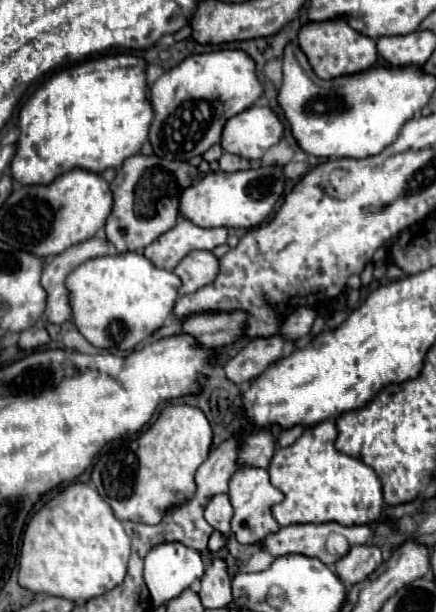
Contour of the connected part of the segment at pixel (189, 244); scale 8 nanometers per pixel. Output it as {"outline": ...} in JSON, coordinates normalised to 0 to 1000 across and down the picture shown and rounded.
{"outline":[[[408,358],[408,364],[372,381],[353,397],[330,407],[330,417],[353,430],[353,436],[394,443],[431,413],[440,410],[486,410],[514,400],[523,377],[505,374],[459,374],[431,358]]]}

